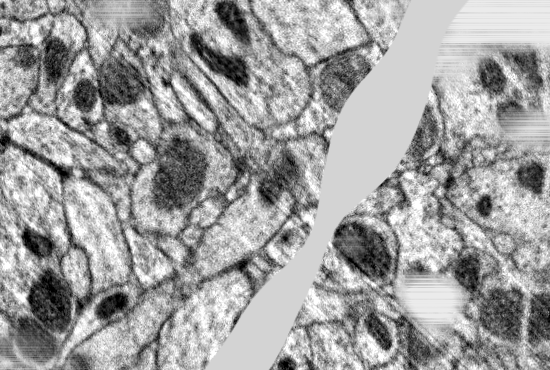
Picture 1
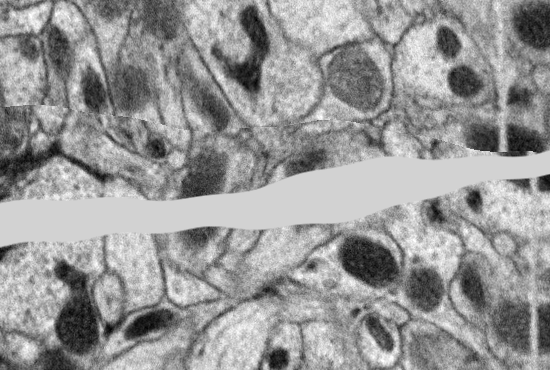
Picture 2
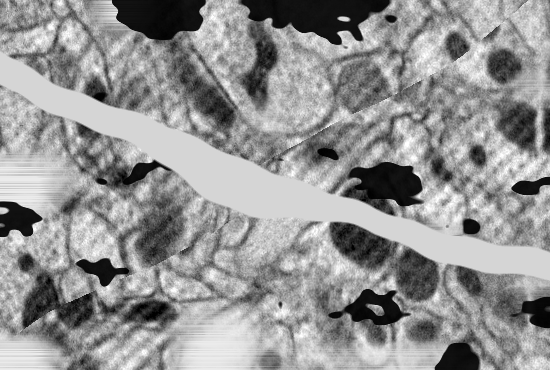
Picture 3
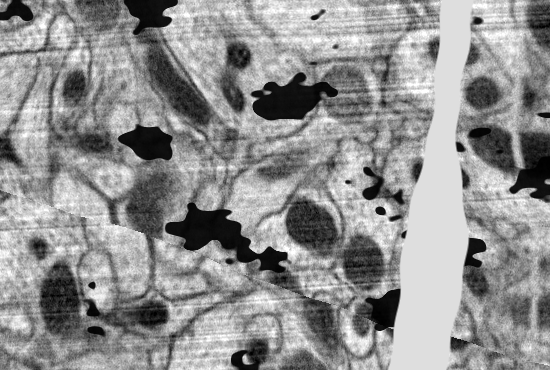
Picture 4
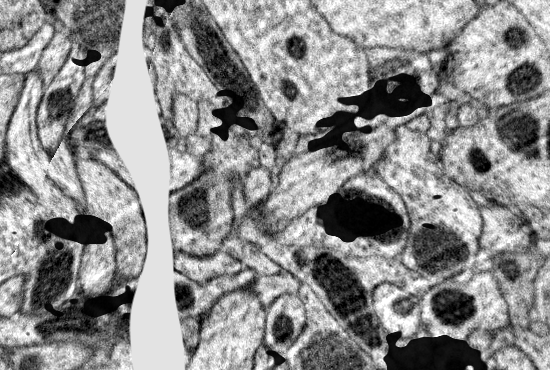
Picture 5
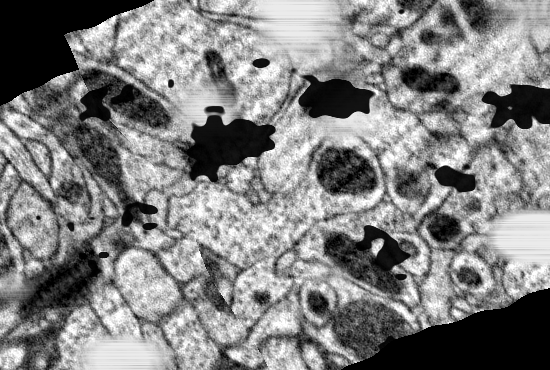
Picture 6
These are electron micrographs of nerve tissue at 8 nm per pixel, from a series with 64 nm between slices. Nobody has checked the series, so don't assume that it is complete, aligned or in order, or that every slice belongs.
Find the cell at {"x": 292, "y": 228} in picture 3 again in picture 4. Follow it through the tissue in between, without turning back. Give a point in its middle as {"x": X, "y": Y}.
{"x": 265, "y": 188}

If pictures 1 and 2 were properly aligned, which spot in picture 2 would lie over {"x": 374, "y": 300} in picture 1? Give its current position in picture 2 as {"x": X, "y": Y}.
{"x": 377, "y": 307}

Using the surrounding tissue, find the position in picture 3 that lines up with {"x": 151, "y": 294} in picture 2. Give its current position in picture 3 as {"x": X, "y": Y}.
{"x": 145, "y": 284}

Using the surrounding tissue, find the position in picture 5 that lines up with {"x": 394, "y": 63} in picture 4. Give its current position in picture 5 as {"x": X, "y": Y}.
{"x": 458, "y": 51}

